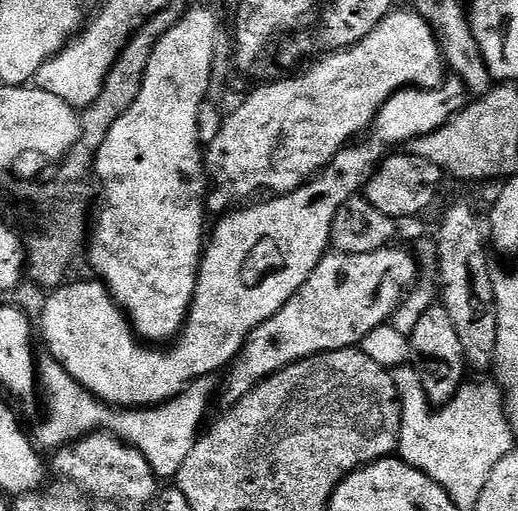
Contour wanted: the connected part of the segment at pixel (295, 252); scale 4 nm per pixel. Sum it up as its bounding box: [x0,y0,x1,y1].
[39,76,471,408]

